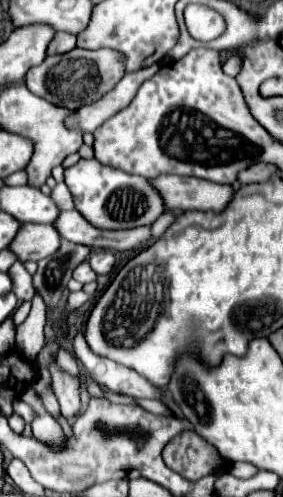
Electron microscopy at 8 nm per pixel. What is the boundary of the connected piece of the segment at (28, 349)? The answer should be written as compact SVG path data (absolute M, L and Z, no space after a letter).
M36 296L32 300L30 316L24 324L16 328L16 352L26 358L34 360L44 344L44 324L46 324L46 306Z

